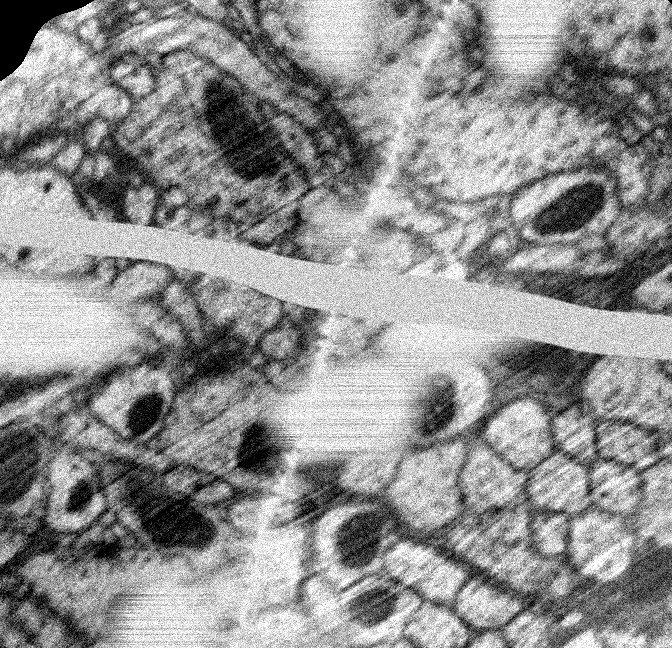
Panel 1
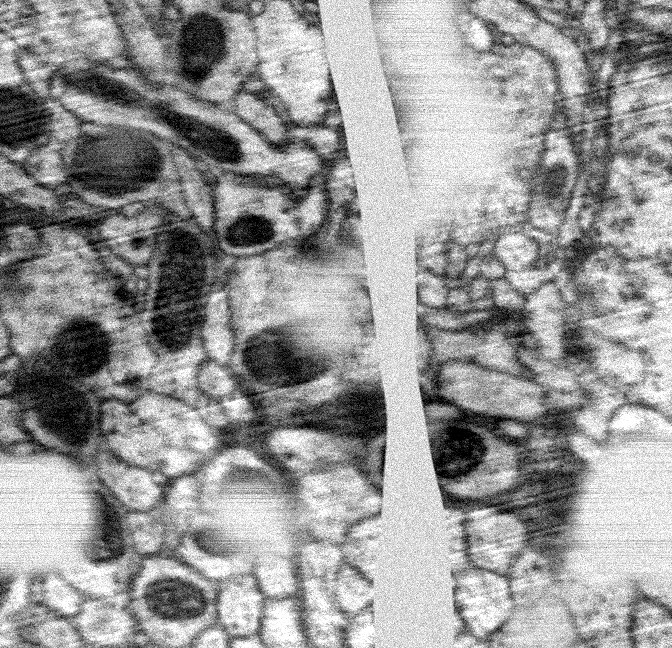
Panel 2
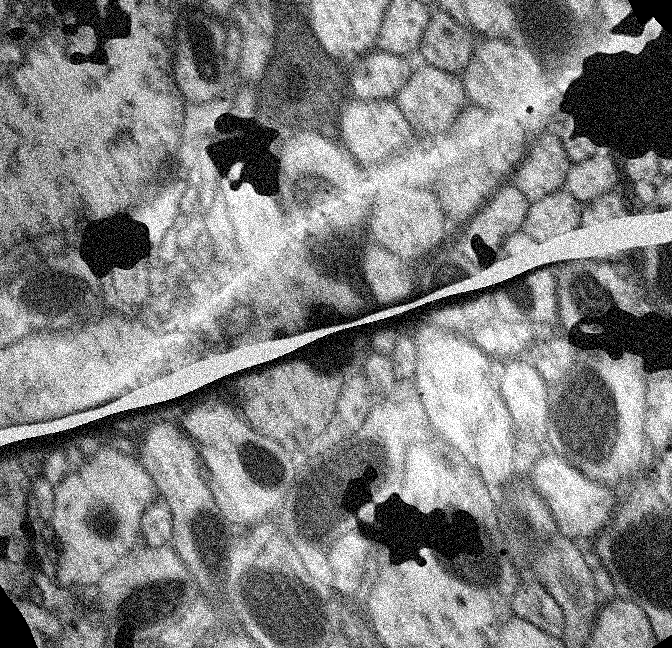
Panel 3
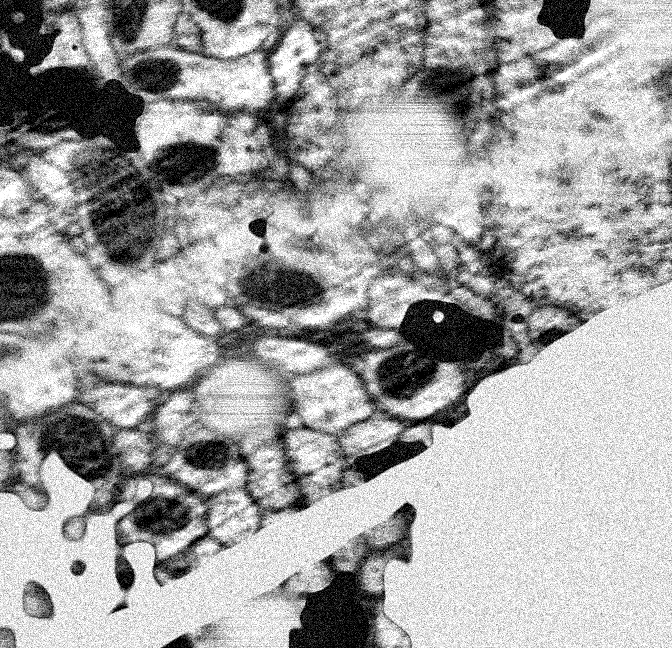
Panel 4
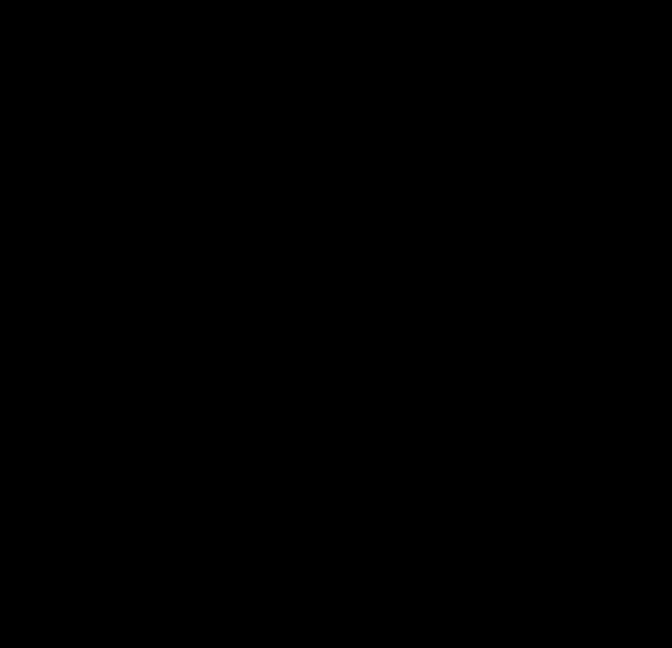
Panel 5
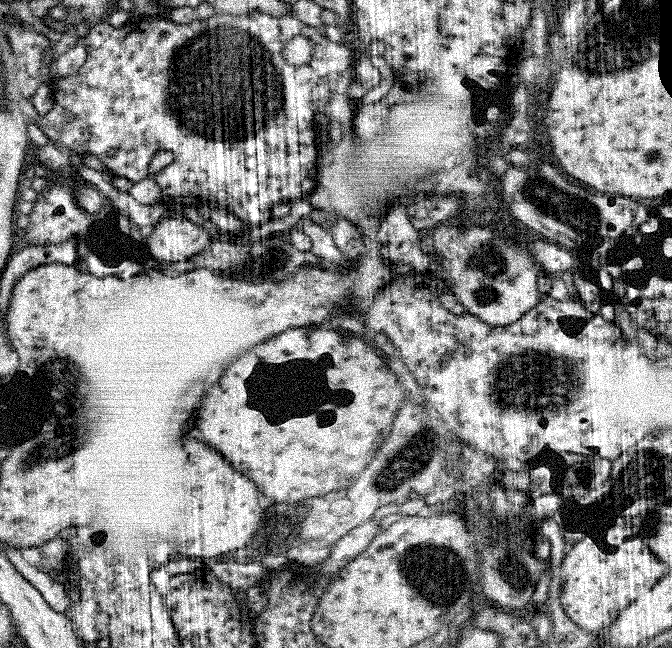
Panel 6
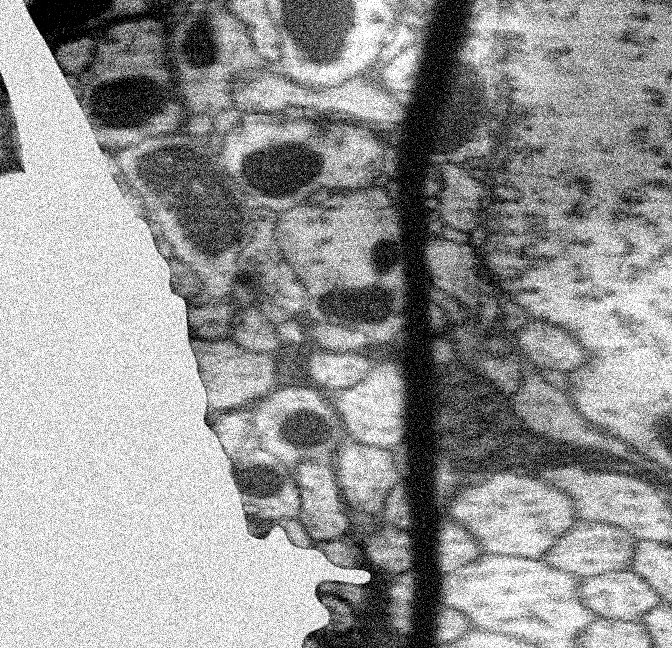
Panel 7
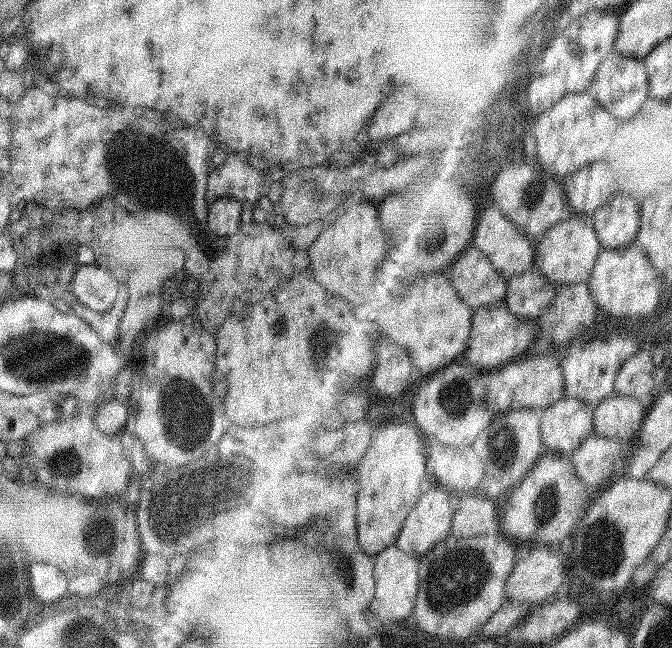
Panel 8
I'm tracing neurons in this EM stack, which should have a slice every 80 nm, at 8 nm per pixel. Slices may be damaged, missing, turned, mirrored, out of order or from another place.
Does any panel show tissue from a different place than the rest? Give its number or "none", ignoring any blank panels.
6

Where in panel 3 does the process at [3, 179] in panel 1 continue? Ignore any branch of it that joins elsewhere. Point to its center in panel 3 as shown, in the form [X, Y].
[95, 515]

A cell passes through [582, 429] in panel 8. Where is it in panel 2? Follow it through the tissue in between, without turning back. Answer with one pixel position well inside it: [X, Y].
[241, 604]

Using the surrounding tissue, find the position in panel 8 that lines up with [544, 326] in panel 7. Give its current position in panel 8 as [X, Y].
[375, 113]

